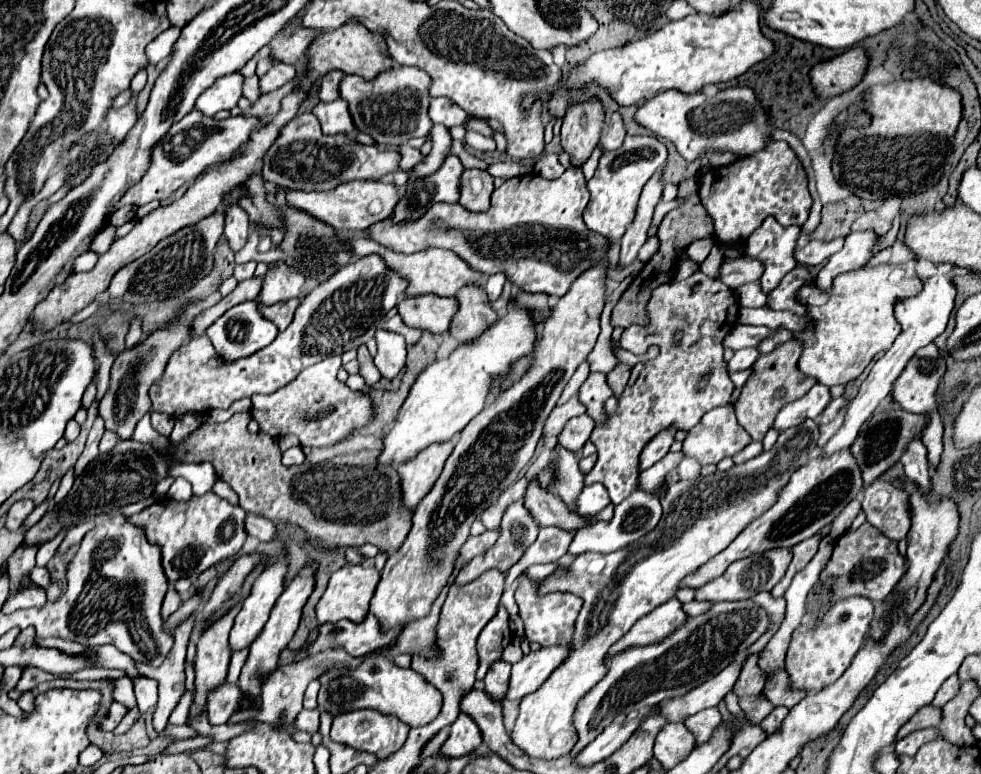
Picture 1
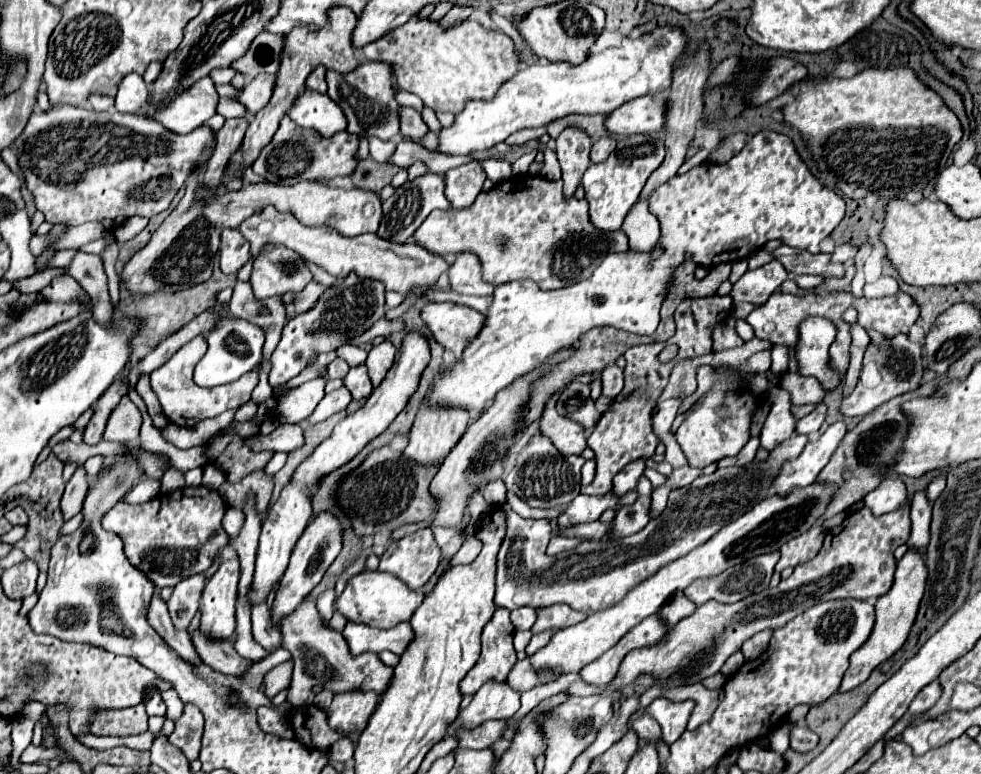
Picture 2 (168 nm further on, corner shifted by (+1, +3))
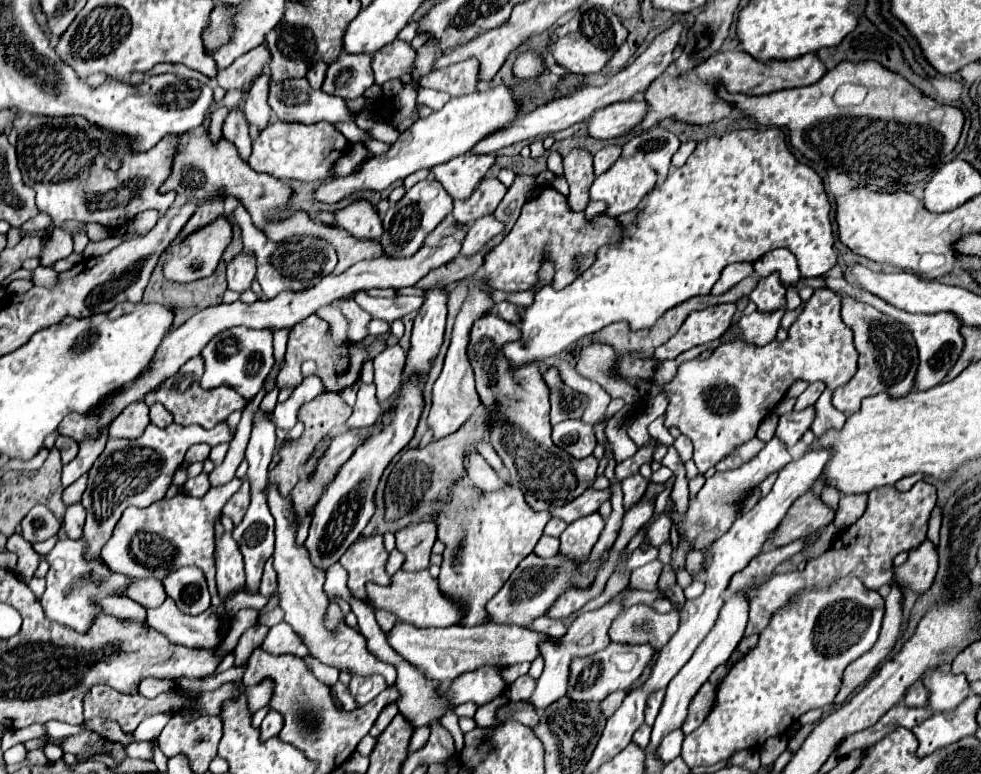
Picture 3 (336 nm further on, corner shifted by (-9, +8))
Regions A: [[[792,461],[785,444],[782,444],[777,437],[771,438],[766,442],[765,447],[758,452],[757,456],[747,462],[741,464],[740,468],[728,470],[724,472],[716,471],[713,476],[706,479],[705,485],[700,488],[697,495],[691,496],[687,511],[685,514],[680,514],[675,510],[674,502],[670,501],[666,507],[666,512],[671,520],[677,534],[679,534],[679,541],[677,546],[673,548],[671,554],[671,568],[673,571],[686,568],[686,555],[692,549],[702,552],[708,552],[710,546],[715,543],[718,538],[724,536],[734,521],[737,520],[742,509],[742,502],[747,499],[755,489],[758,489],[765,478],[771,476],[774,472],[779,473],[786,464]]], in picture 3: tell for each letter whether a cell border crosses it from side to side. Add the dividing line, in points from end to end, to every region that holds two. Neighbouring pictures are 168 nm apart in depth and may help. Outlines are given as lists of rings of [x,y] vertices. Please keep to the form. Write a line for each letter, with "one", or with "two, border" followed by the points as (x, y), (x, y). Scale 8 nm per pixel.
A: one

